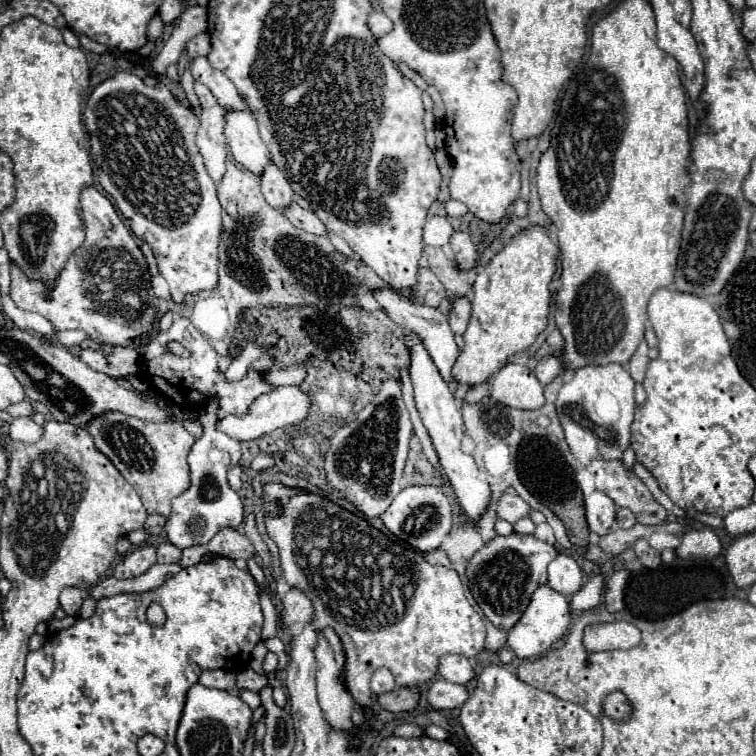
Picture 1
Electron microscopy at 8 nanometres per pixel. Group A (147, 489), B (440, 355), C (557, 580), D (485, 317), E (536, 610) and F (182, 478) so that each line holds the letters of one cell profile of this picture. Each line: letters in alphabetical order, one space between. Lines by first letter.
A F
B
C
D
E

